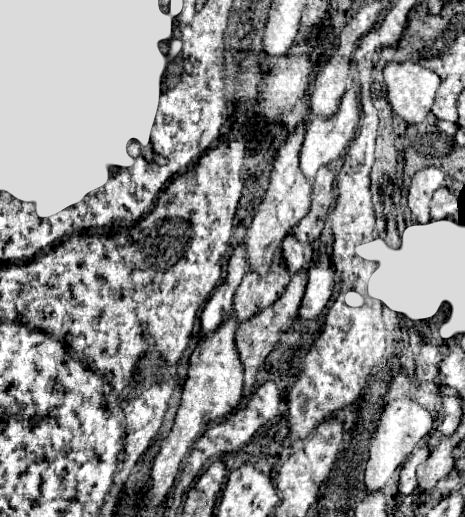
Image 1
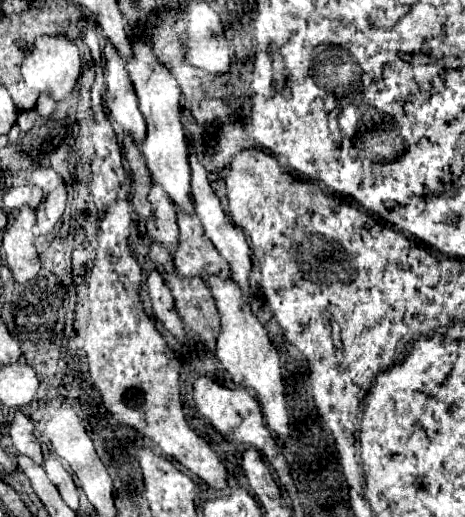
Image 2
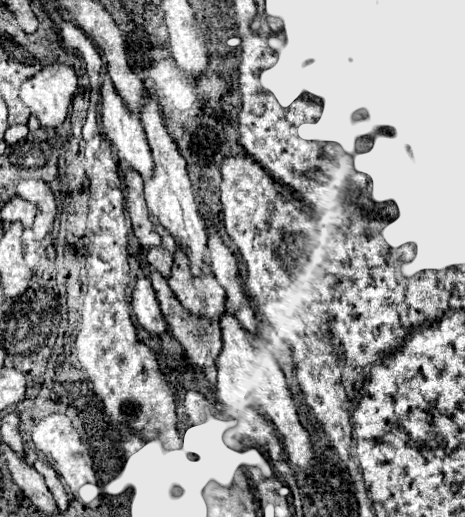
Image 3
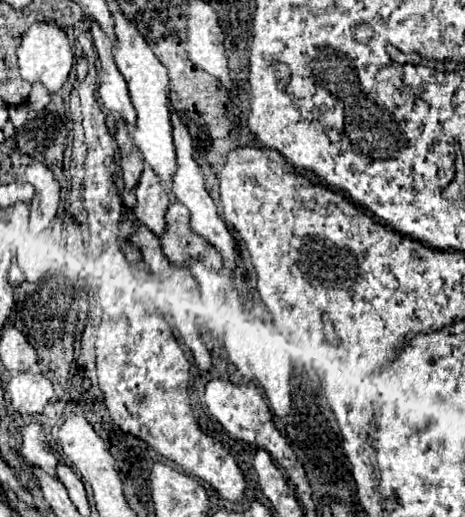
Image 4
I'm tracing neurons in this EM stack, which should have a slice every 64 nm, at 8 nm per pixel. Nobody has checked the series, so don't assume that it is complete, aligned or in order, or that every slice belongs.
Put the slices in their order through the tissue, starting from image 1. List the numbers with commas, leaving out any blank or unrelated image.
1, 3, 2, 4

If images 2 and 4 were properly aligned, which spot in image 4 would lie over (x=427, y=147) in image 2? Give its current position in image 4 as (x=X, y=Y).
(x=419, y=144)

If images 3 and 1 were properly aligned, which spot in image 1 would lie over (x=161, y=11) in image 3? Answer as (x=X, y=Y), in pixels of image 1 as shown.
(x=299, y=1)

